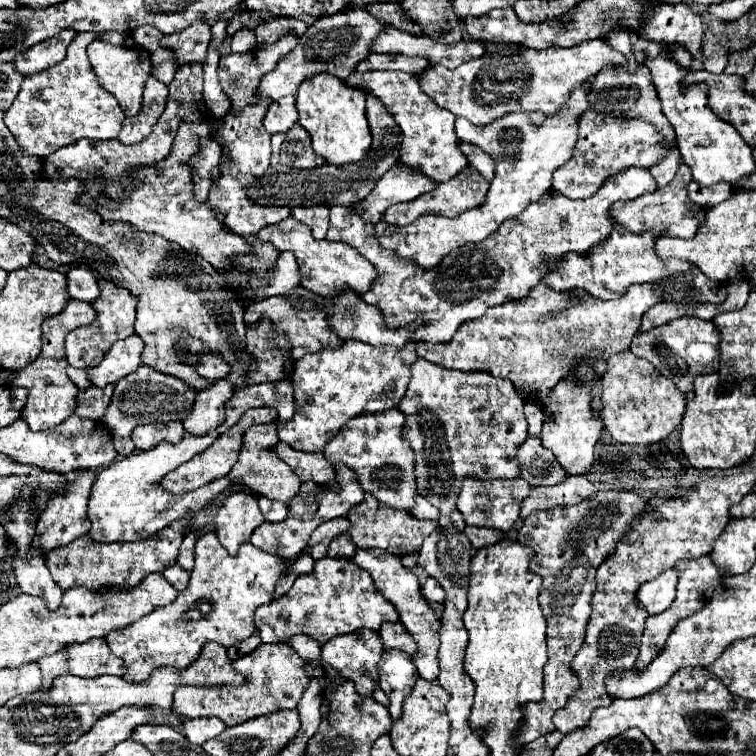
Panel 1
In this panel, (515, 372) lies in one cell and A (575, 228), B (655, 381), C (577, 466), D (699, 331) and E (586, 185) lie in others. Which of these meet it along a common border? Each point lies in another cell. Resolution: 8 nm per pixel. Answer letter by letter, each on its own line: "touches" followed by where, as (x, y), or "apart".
A: touches (475, 318)
B: touches (600, 396)
C: touches (578, 386)
D: touches (631, 339)
E: apart

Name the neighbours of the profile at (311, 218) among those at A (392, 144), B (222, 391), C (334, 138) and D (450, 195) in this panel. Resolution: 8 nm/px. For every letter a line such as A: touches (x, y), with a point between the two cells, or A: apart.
A: touches (310, 205)
B: apart
C: apart
D: apart

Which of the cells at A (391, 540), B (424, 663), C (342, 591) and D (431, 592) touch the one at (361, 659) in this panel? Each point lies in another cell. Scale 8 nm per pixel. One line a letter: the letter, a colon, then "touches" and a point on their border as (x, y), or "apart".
A: apart
B: apart
C: touches (350, 632)
D: apart

